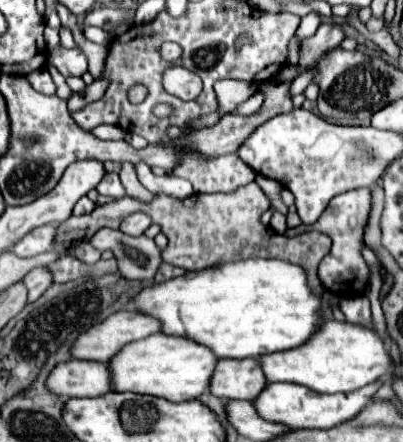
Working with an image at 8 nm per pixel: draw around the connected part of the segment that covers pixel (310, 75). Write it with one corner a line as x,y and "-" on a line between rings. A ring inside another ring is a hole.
313,68
313,70
309,70
309,72
303,72
301,76
297,76
297,78
293,80
291,94
293,94
293,96
295,96
295,94
301,94
301,92
309,86
309,82
313,82
315,76
317,76
317,68

